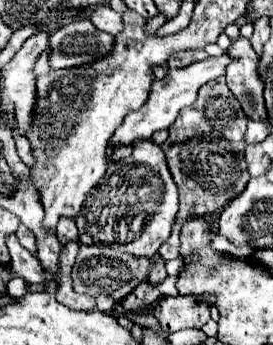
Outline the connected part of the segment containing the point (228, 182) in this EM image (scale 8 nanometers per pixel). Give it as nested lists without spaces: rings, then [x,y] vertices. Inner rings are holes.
[[[224,77],[206,83],[198,91],[196,103],[178,113],[178,119],[170,127],[170,137],[166,143],[162,143],[168,169],[180,193],[180,211],[176,215],[170,239],[158,249],[164,261],[178,257],[178,233],[186,217],[216,215],[224,209],[224,205],[228,205],[234,197],[238,197],[238,193],[246,189],[250,179],[244,159],[246,121],[248,119],[242,113],[238,99],[230,93]]]

